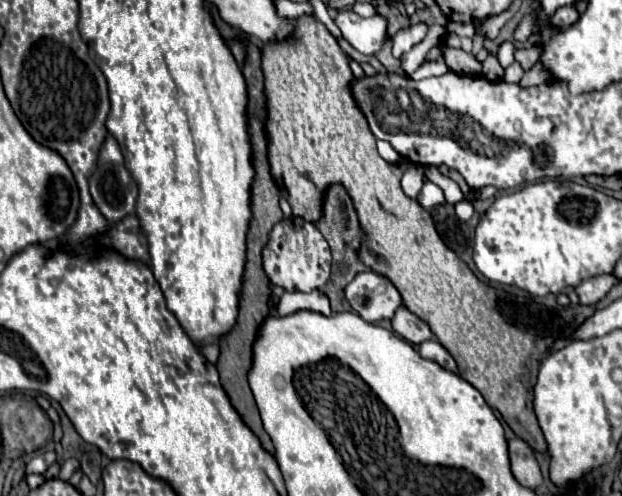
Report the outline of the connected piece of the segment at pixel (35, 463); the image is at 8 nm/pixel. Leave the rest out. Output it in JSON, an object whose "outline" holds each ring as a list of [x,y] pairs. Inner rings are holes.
{"outline":[[[54,451],[38,452],[25,466],[25,474],[45,474],[48,467],[56,462]]]}

